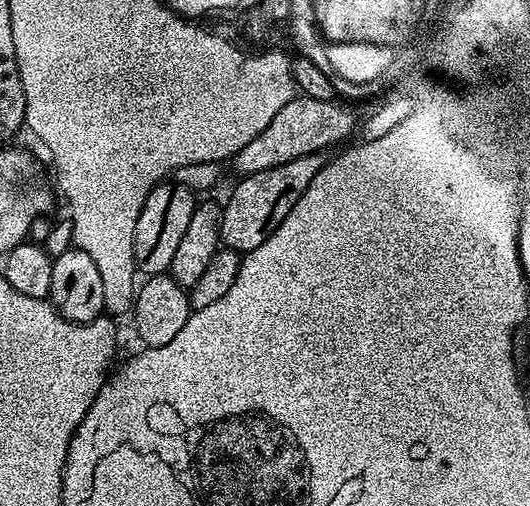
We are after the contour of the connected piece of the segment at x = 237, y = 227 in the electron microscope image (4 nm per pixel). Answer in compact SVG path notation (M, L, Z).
M319 152L294 158L294 162L282 162L282 166L270 166L270 170L258 170L258 174L250 174L237 179L236 189L228 201L223 201L220 214L220 242L225 248L233 248L241 254L250 250L258 250L274 230L294 210L294 202L306 194L310 182L314 182L314 174L318 174L326 163Z

